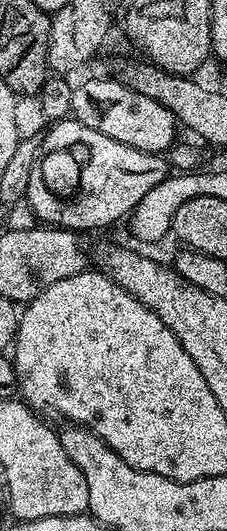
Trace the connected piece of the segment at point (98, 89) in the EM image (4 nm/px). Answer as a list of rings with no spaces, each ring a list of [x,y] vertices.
[[[91,78],[73,89],[71,112],[81,124],[115,141],[153,155],[166,153],[176,143],[179,124],[169,108],[131,90],[115,78]]]

